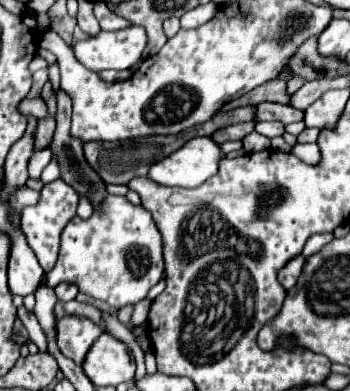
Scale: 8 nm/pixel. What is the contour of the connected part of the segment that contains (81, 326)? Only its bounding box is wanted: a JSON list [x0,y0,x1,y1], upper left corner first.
[57,316,101,364]

